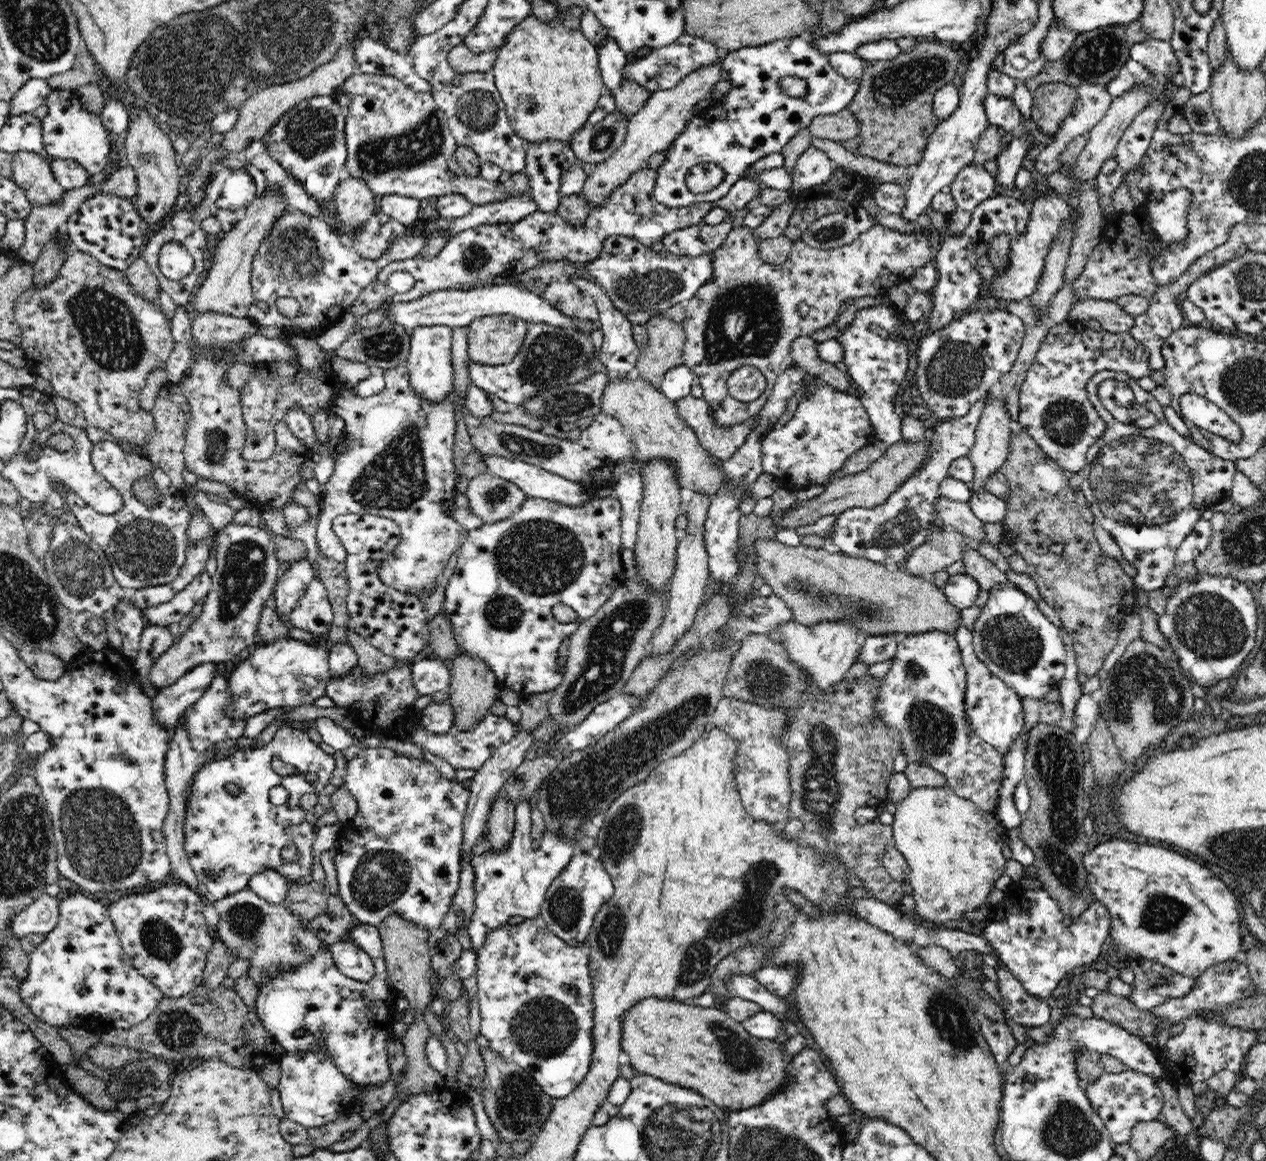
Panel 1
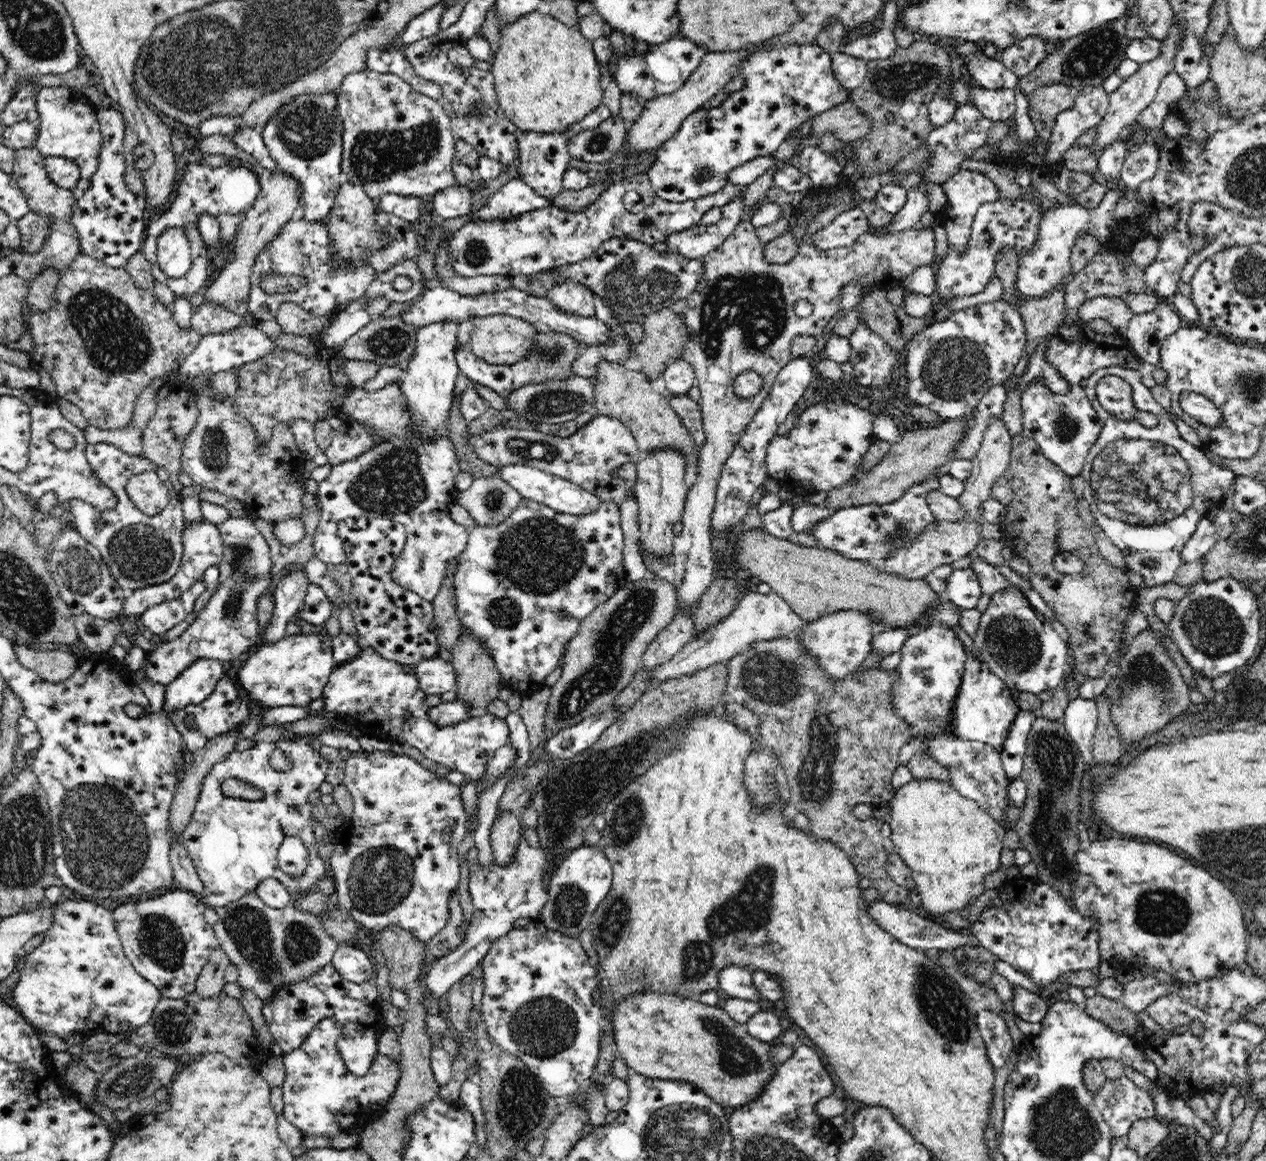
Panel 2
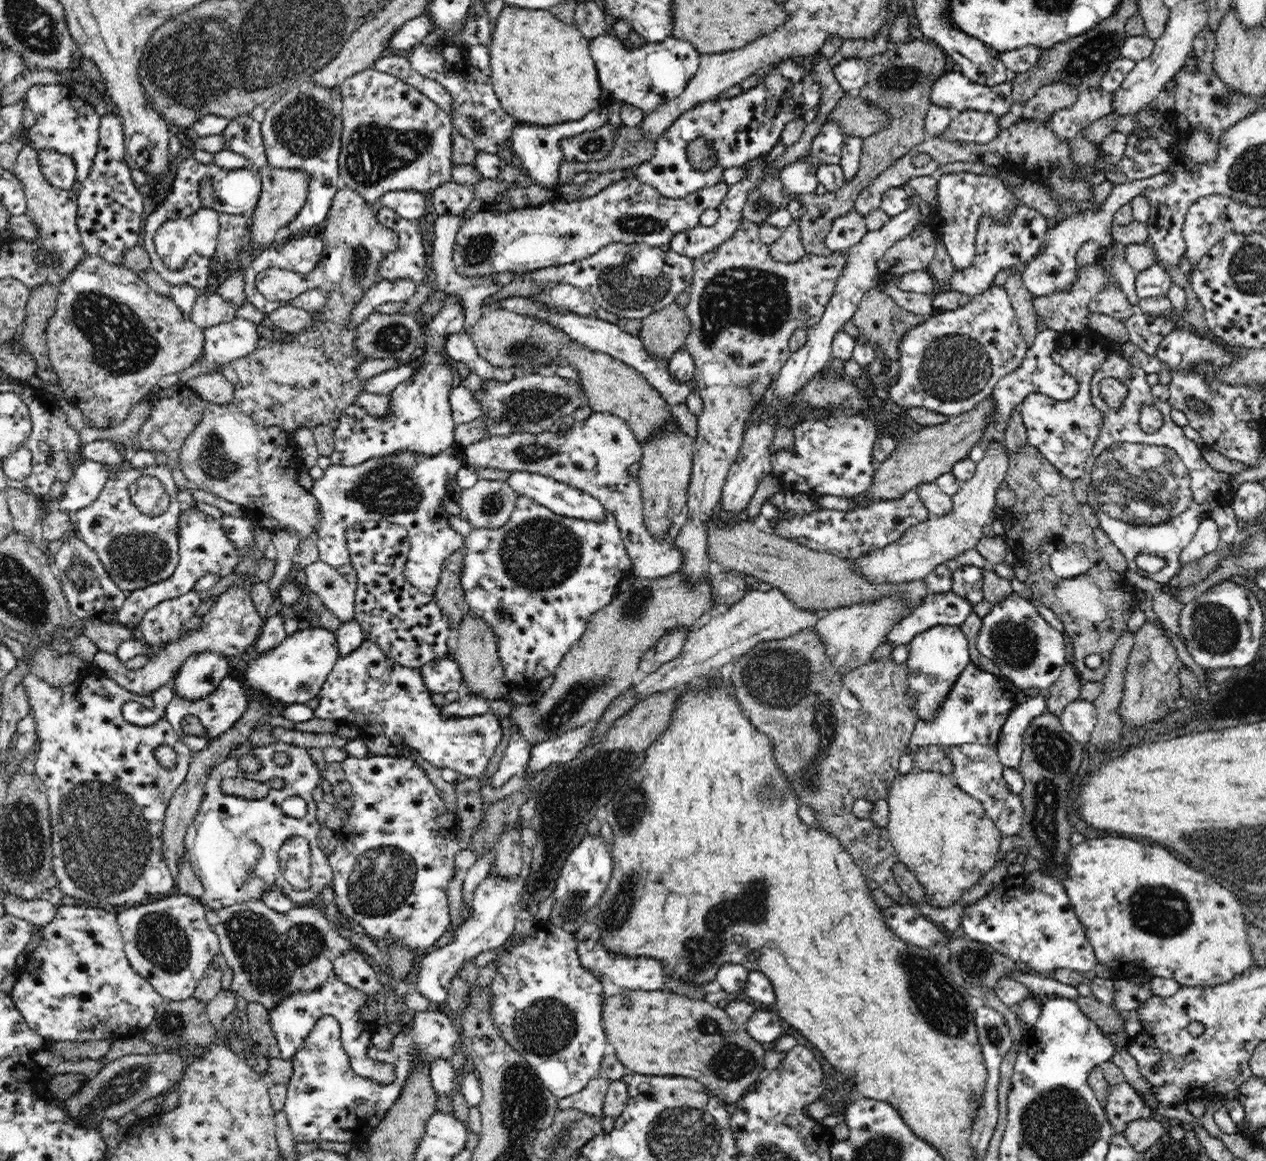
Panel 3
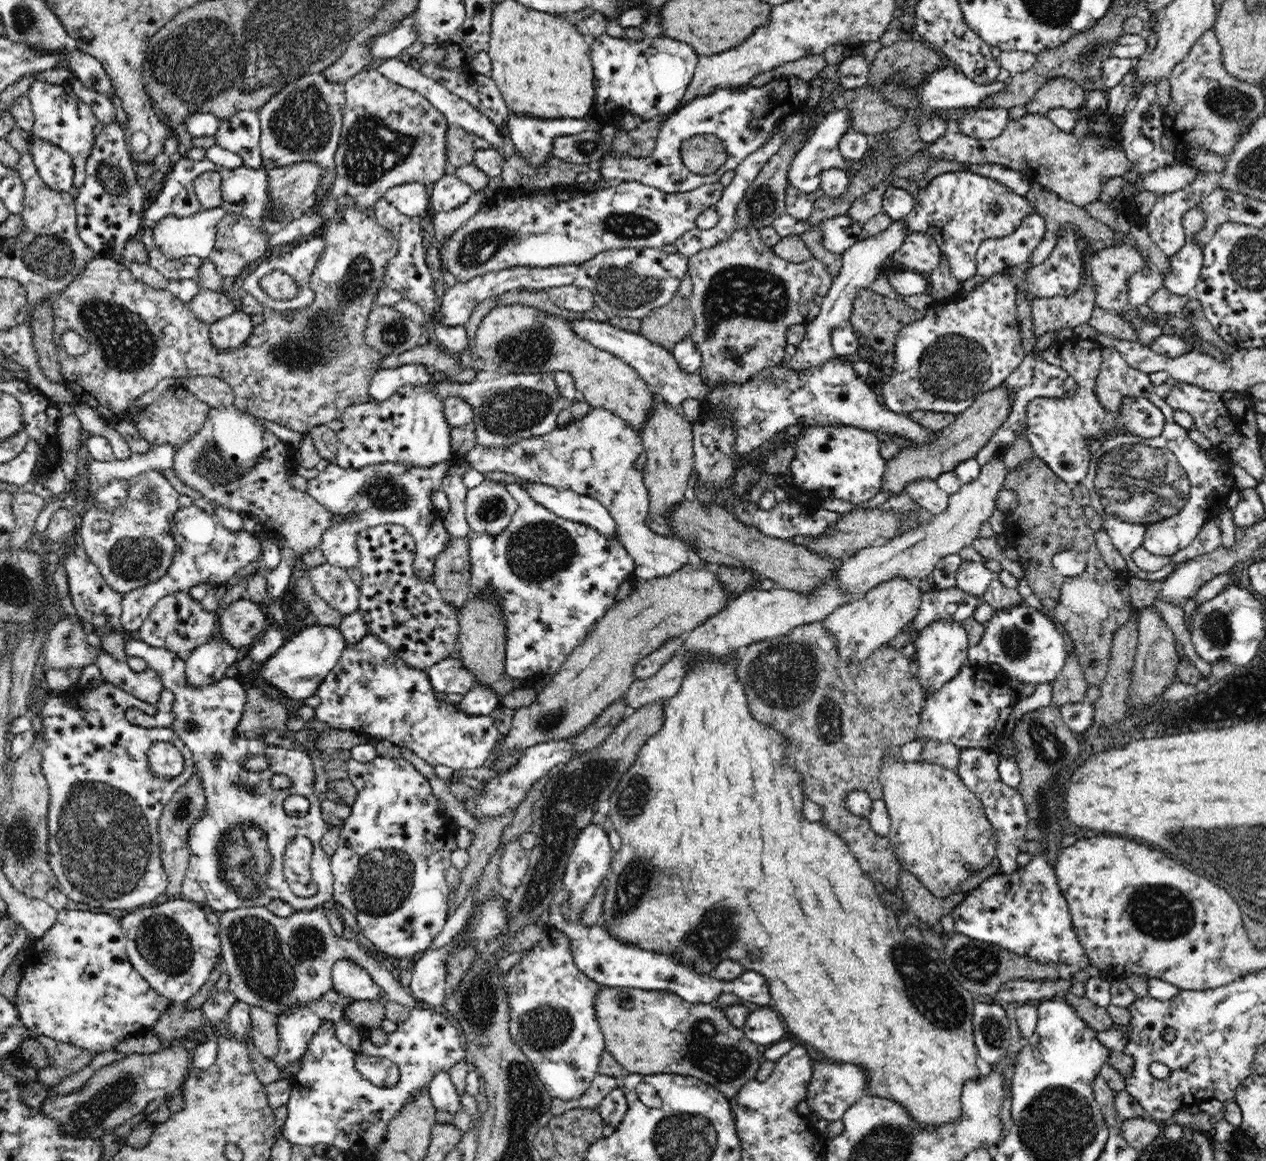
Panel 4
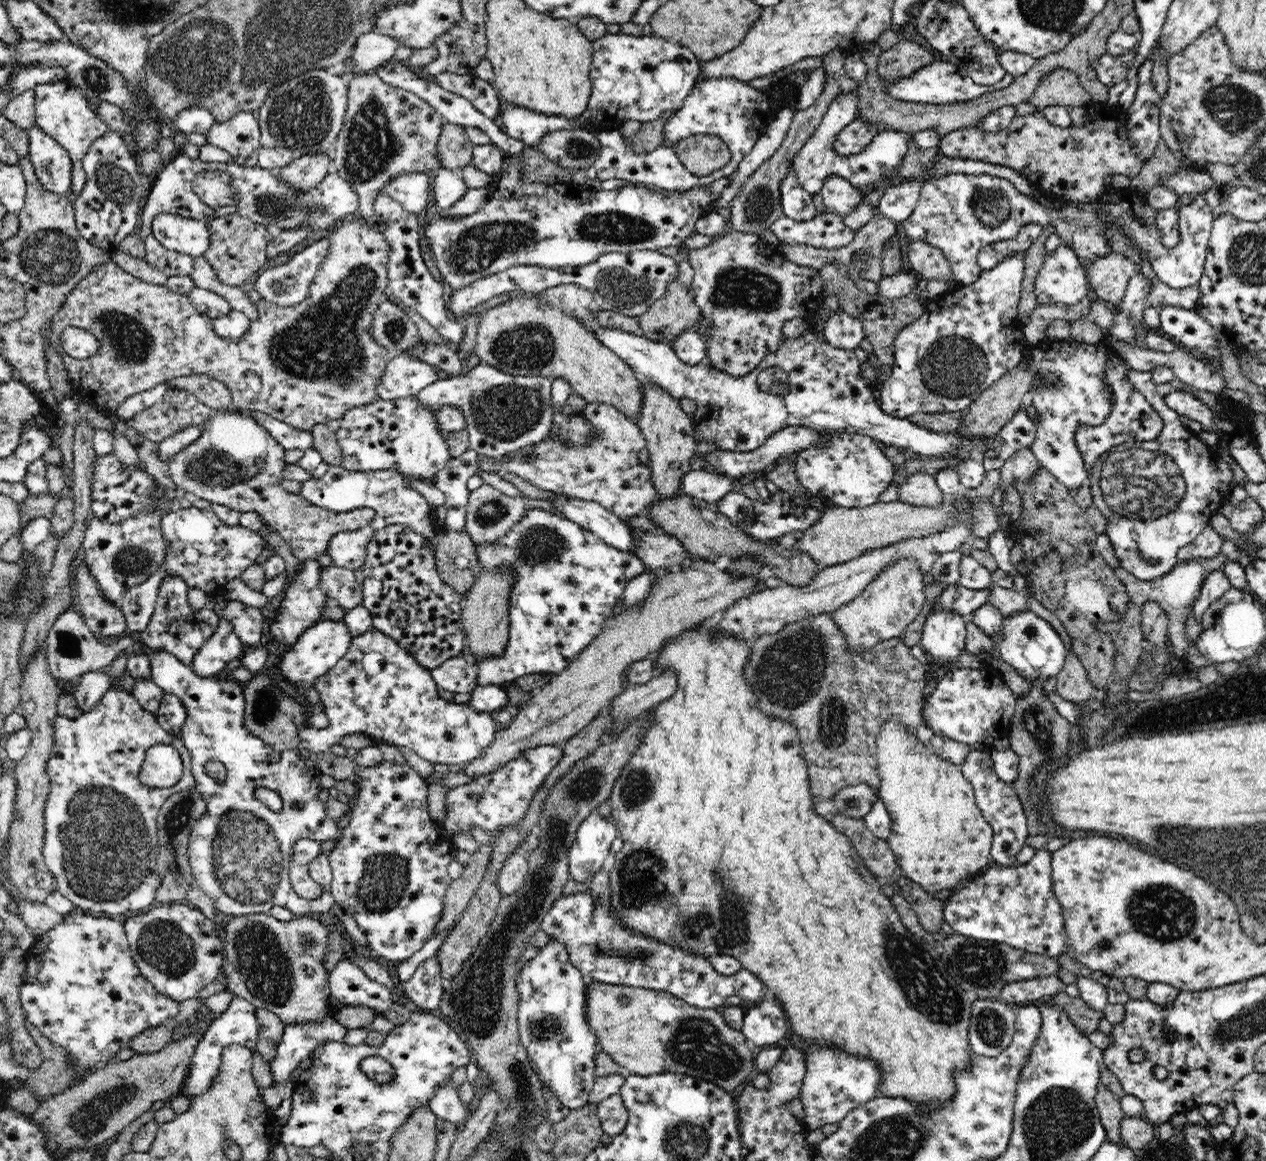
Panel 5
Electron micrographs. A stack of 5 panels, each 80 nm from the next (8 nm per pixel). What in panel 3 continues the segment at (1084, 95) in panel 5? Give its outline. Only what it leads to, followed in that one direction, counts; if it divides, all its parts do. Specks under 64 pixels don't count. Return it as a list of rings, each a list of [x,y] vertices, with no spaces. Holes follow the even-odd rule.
[[[1064,82],[1041,86],[1028,102],[1023,104],[1022,118],[1050,124],[1049,118],[1056,110],[1070,108],[1081,89]]]

